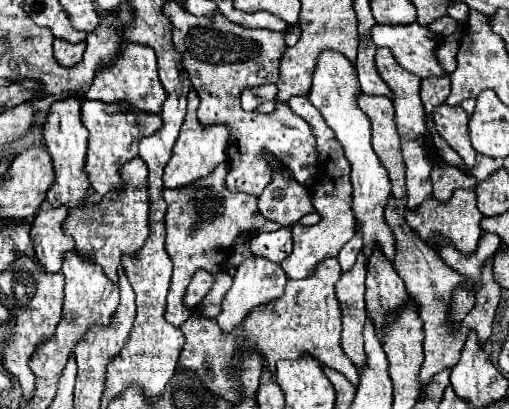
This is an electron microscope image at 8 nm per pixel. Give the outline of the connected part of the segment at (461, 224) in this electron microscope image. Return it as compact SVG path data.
M460 189L454 191L452 199L448 203L438 203L434 197L428 199L428 203L422 203L422 207L418 211L406 211L406 221L410 225L410 229L424 239L430 247L440 247L440 243L436 243L436 237L446 237L450 239L452 247L456 247L460 253L464 255L472 255L478 247L480 241L480 219L482 213L476 207L476 193L474 189Z

